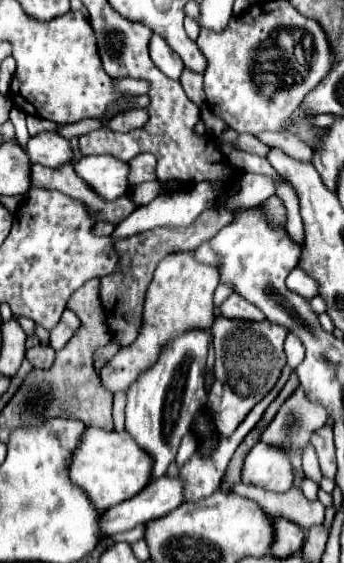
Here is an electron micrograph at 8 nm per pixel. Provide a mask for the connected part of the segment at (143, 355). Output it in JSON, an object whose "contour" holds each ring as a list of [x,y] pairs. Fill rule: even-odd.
{"contour":[[[193,253],[167,255],[155,269],[155,277],[145,295],[145,311],[139,339],[123,347],[99,371],[101,385],[107,391],[127,391],[129,385],[153,363],[161,351],[183,331],[211,329],[213,325],[213,291],[219,285],[219,271],[213,265],[203,265],[193,259]]]}

